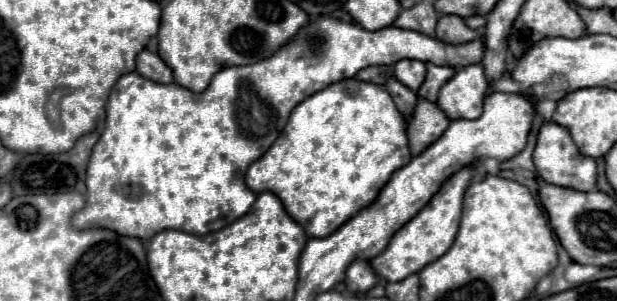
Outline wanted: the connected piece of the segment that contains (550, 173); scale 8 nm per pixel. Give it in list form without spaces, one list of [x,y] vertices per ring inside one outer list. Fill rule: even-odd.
[[[543,122],[543,126],[539,128],[537,146],[533,152],[533,162],[535,162],[539,176],[547,184],[565,186],[565,188],[573,188],[573,190],[581,190],[581,192],[589,192],[589,190],[597,188],[597,164],[595,164],[595,160],[579,154],[577,146],[573,144],[569,130],[565,126],[559,126],[555,122]]]

